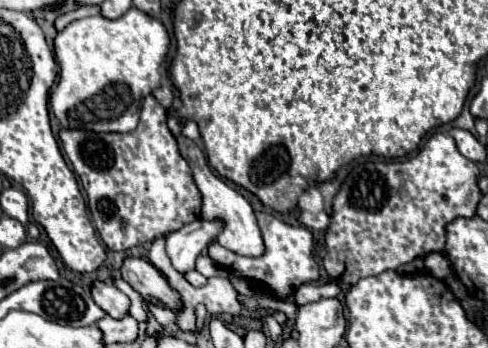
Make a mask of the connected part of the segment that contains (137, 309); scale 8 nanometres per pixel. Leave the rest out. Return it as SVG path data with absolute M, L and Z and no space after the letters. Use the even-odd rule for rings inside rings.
M116 280L116 286L130 298L130 314L140 320L140 322L146 322L146 308L144 308L144 298L124 280ZM120 282L120 284L118 284Z

